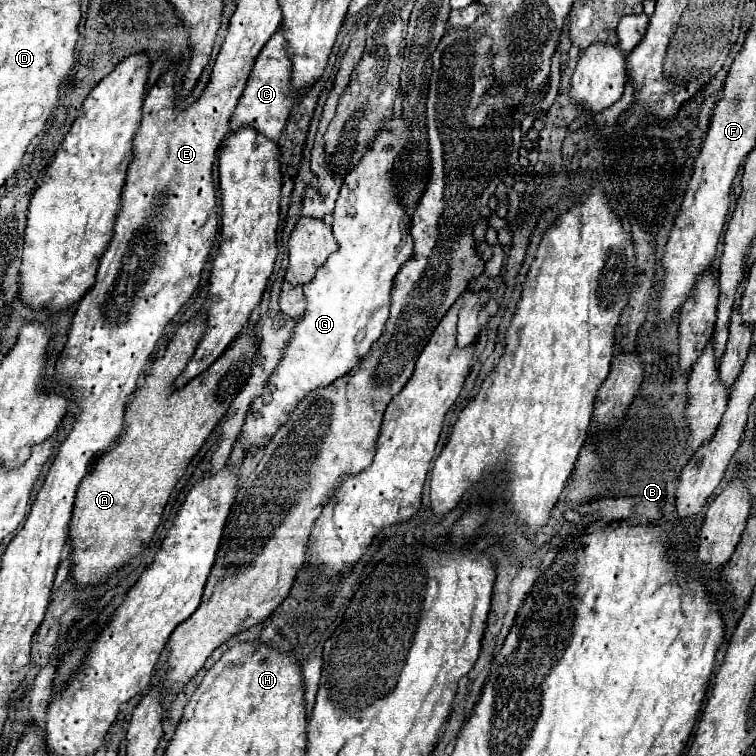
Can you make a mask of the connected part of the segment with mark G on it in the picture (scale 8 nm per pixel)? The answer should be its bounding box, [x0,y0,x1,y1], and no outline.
[234,116,414,458]

